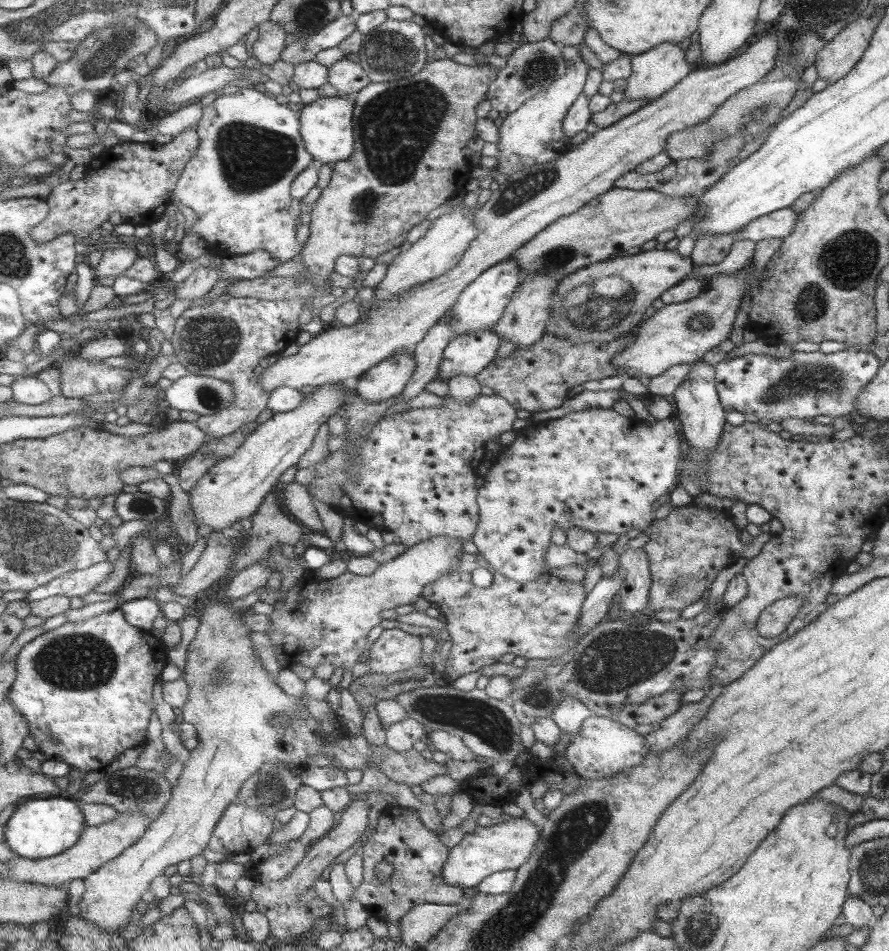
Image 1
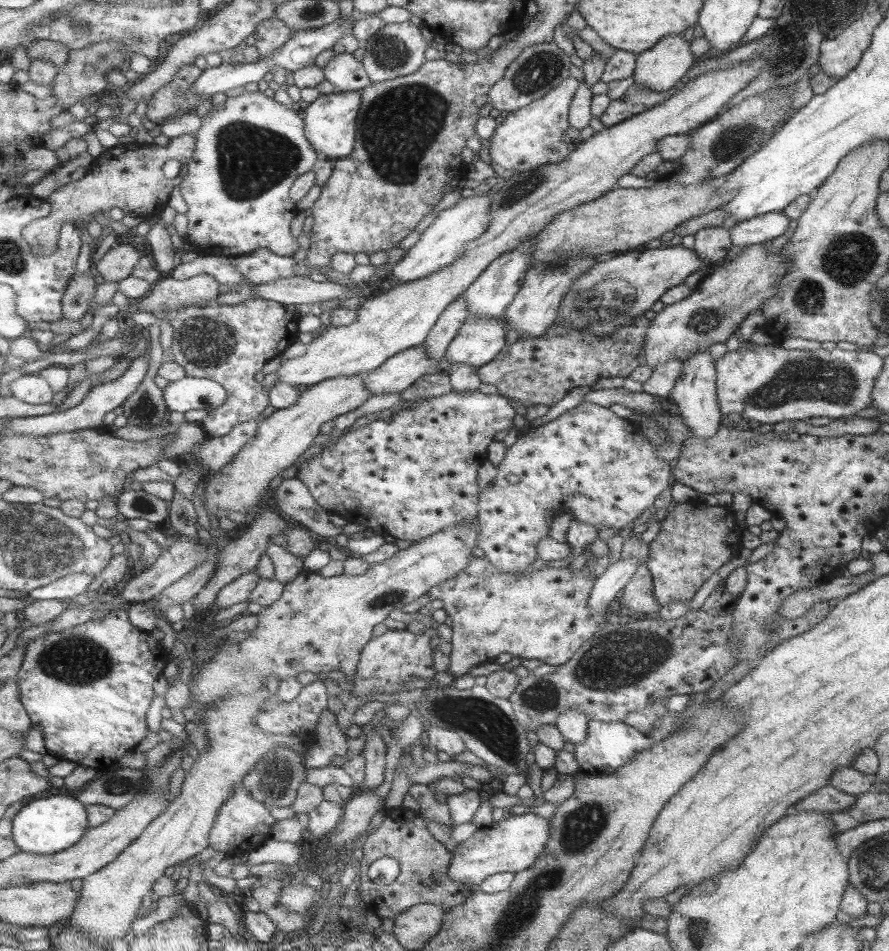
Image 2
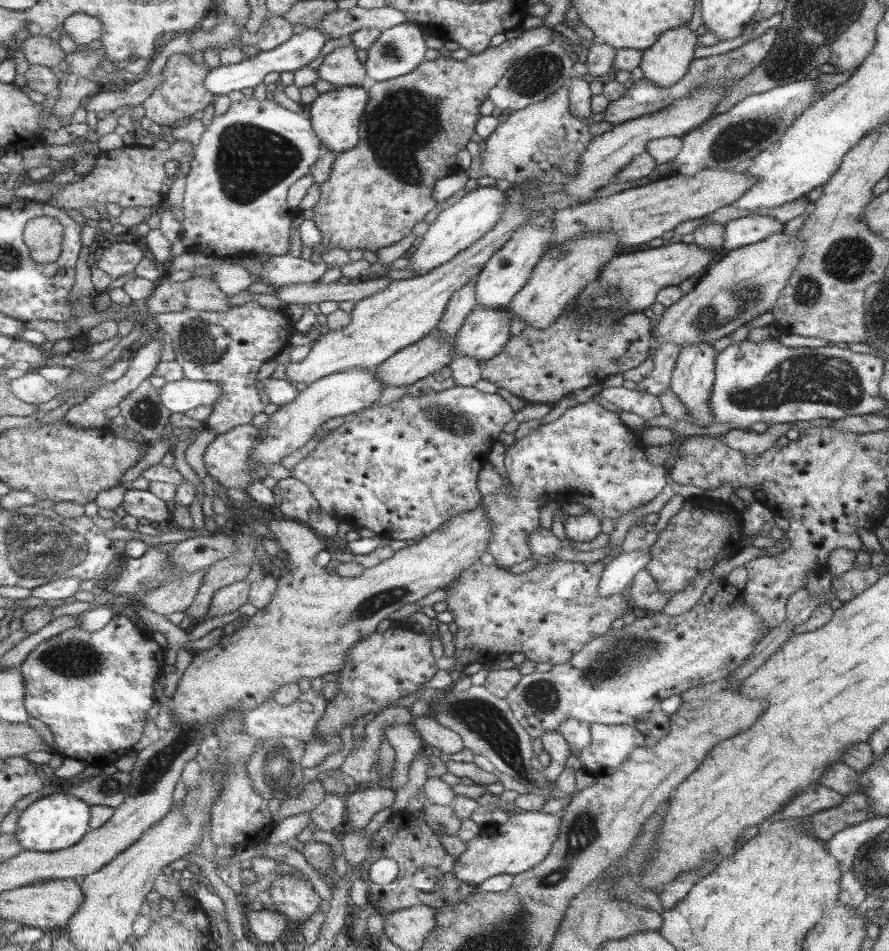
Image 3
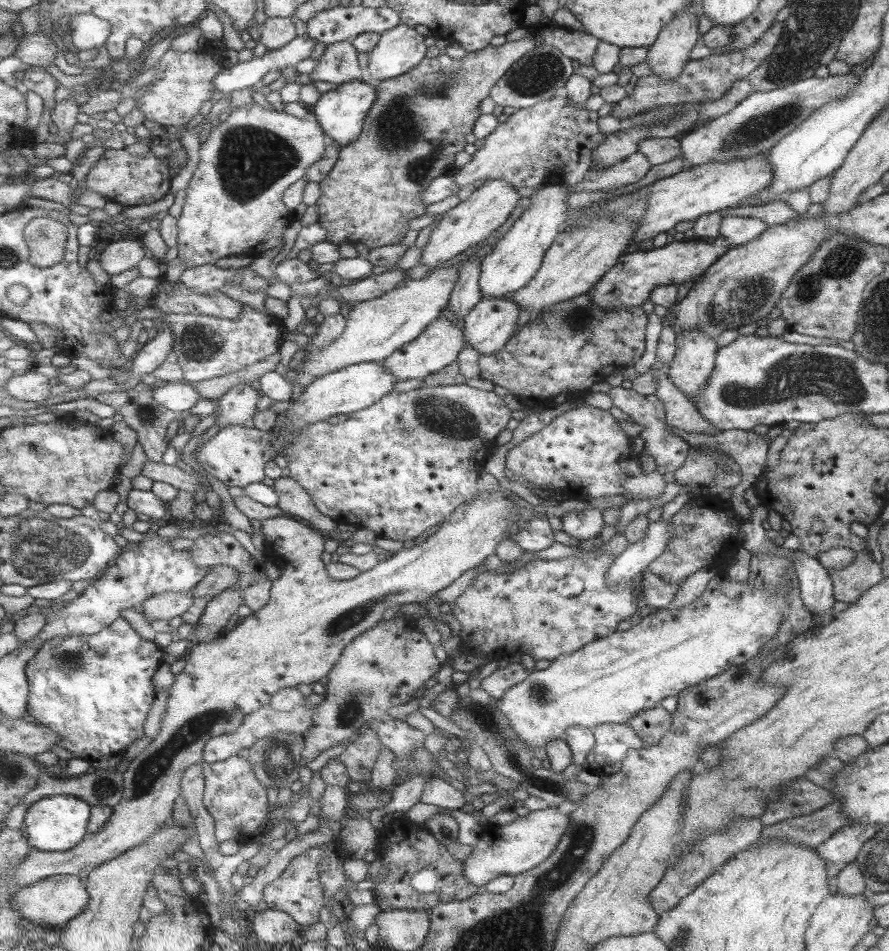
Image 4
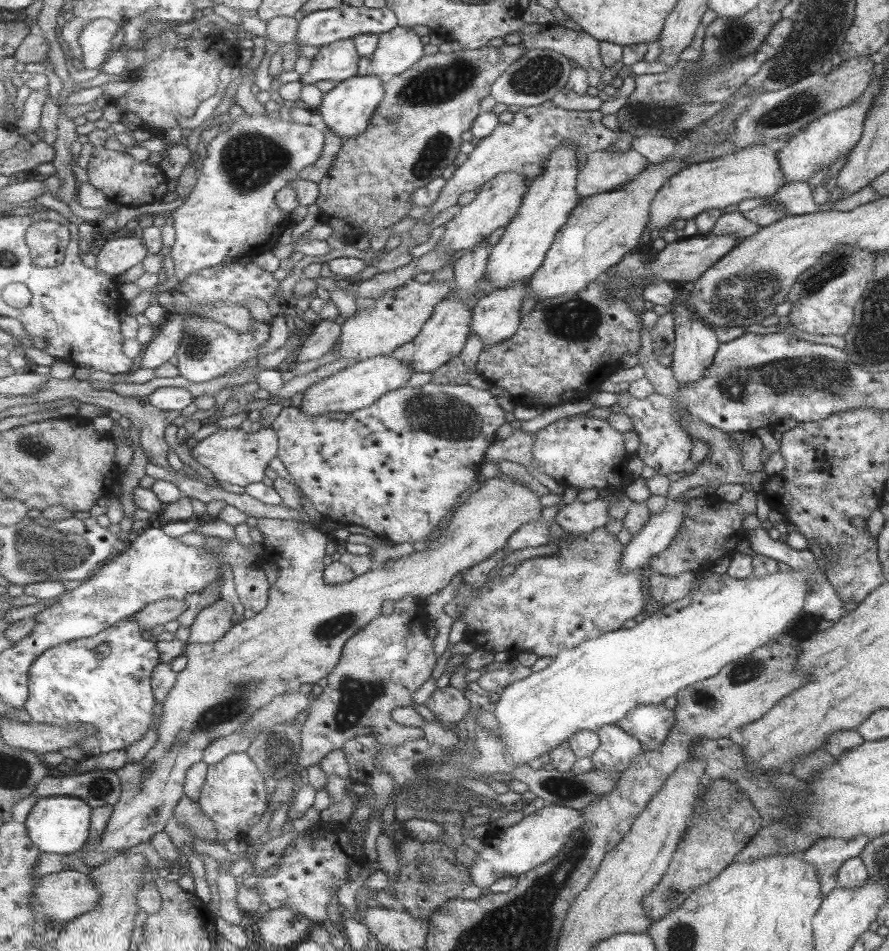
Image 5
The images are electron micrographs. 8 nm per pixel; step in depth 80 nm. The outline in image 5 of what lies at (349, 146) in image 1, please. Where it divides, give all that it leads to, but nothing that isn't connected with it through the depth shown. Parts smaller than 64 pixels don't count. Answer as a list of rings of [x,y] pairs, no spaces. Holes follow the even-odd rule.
[[[378,75],[353,76],[345,80],[324,96],[323,104],[317,109],[327,126],[339,134],[341,138],[357,138],[361,136],[376,116],[377,109],[380,108],[381,101],[385,98],[385,88],[383,86],[386,79]]]

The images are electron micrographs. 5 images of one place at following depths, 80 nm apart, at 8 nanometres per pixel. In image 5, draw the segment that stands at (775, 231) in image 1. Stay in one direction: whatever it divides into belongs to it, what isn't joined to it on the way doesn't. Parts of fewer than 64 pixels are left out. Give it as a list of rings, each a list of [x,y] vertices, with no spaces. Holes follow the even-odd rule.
[[[755,144],[747,146],[735,154],[719,157],[710,161],[687,165],[674,174],[657,193],[652,204],[652,221],[646,232],[653,241],[660,235],[659,228],[672,224],[677,219],[695,218],[697,213],[707,209],[722,209],[722,215],[709,229],[709,234],[737,235],[740,240],[753,234],[759,226],[747,220],[734,207],[745,198],[765,198],[773,196],[784,185],[784,172],[776,157],[776,145]]]

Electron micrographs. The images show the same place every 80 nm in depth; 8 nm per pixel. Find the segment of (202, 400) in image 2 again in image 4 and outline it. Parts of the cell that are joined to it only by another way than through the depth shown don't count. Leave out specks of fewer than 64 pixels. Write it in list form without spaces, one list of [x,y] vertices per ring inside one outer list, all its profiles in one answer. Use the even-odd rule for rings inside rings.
[[[167,383],[154,390],[154,399],[176,413],[193,408],[199,402],[199,394],[195,388],[186,383]]]

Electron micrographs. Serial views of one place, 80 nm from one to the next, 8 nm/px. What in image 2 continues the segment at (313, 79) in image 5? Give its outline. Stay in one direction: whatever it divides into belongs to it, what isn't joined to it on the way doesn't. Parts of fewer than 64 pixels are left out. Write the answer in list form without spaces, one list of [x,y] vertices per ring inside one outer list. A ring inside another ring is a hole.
[[[341,52],[335,55],[324,67],[324,70],[325,79],[331,84],[335,84],[341,93],[361,92],[373,84],[363,62],[359,62],[349,52]]]

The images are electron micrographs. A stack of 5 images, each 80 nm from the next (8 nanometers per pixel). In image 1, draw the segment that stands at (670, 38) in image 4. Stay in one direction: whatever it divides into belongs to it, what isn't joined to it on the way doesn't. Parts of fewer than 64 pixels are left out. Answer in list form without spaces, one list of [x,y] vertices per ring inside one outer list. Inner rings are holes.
[[[671,42],[631,59],[633,75],[627,80],[626,97],[633,100],[658,99],[694,69],[685,62],[684,51]]]

